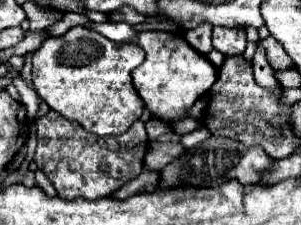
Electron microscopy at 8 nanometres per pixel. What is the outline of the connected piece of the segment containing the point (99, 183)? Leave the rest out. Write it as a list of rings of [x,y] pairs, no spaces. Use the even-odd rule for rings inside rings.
[[[49,111],[37,119],[37,151],[35,163],[55,185],[57,195],[63,199],[101,199],[111,197],[125,183],[135,179],[143,169],[147,151],[147,133],[143,121],[135,121],[129,131],[111,137],[95,137],[87,133],[77,121]]]

